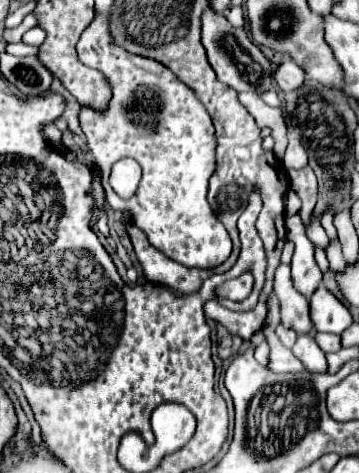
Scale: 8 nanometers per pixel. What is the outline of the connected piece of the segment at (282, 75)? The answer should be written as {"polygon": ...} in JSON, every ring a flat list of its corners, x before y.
{"polygon":[[284,59,274,73,274,79,284,93,290,93,290,91,296,91,298,87,302,87,306,83,306,73,302,73,302,69,296,61]]}

